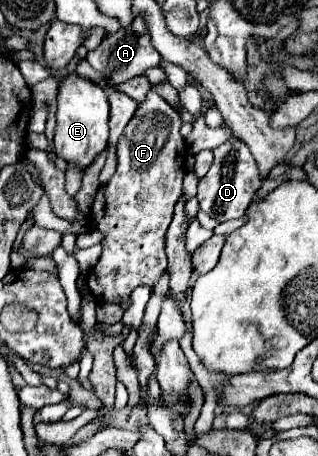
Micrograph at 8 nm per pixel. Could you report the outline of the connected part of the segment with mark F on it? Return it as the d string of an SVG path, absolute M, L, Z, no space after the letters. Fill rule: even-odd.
M149 91L143 103L137 105L137 113L131 117L125 133L119 137L117 145L117 171L107 185L101 185L95 203L91 207L91 227L103 231L103 255L97 265L87 275L87 287L91 289L97 301L107 301L121 297L121 301L129 299L135 287L147 283L155 285L163 271L167 269L165 257L165 231L169 221L173 219L173 207L181 197L181 181L185 177L185 139L179 135L181 119L179 113L155 91Z

